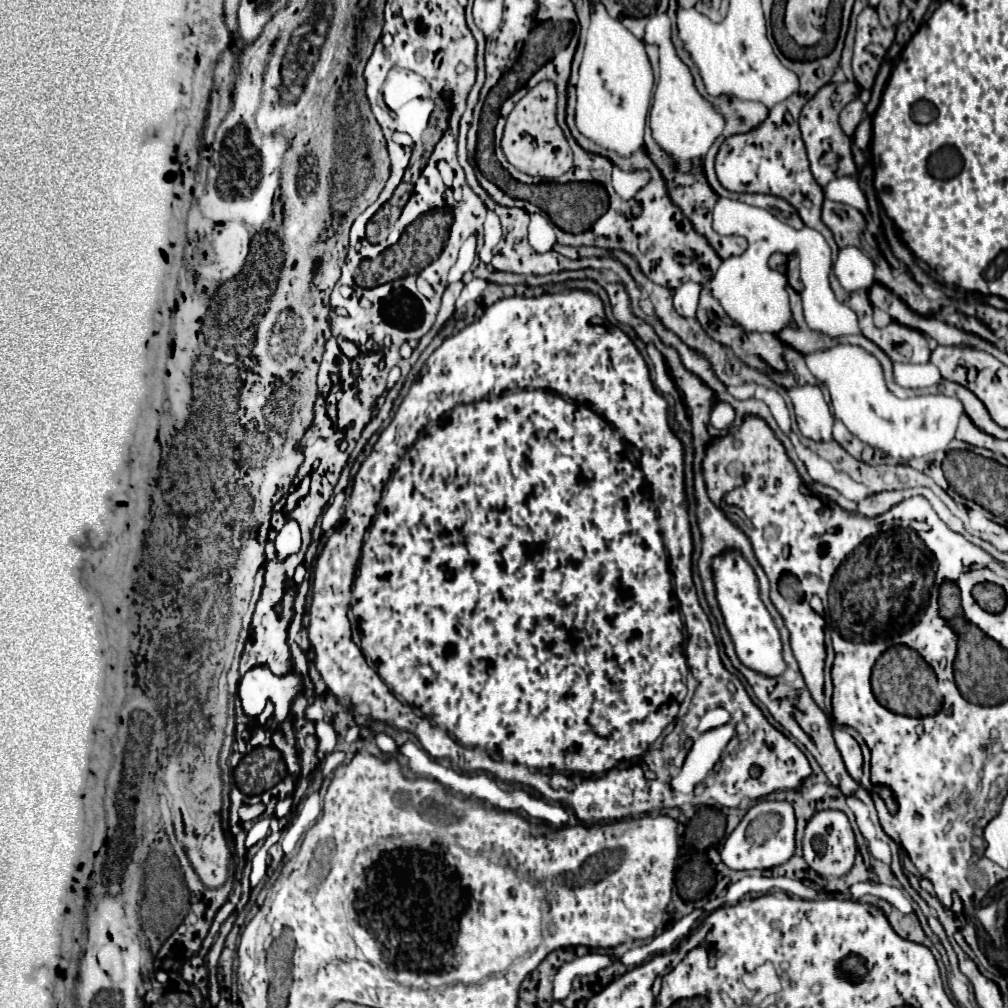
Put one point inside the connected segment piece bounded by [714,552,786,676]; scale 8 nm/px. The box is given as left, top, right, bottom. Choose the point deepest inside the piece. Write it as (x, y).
(753, 631)

